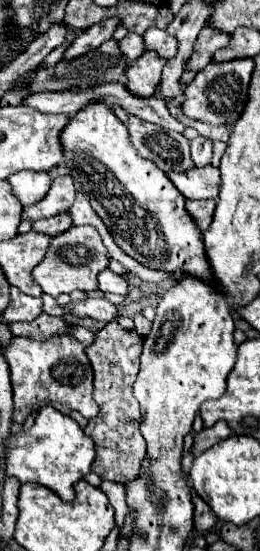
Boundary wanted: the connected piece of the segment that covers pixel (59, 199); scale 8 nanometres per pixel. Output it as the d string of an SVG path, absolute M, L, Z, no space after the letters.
M63 172L59 178L55 178L55 182L51 184L47 196L33 204L23 208L21 220L39 220L39 218L49 218L55 214L63 214L69 210L69 206L75 200L75 186L73 186L73 178L71 174Z

